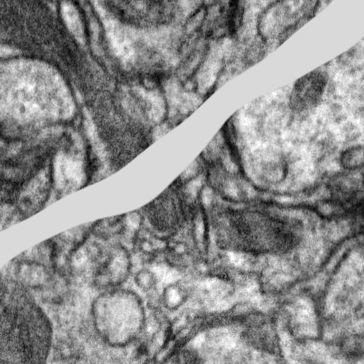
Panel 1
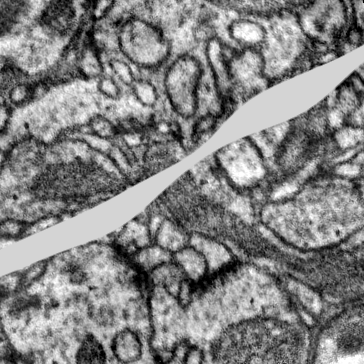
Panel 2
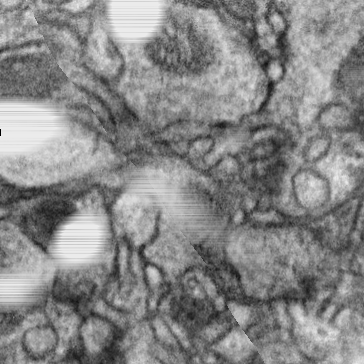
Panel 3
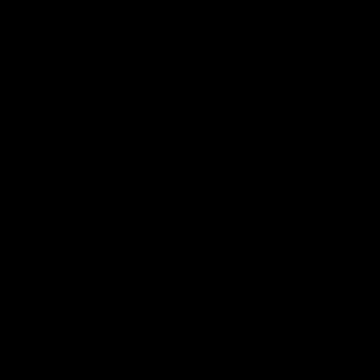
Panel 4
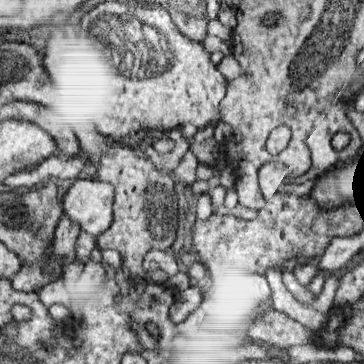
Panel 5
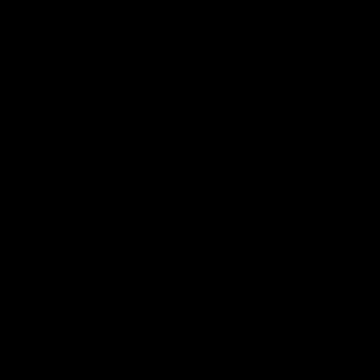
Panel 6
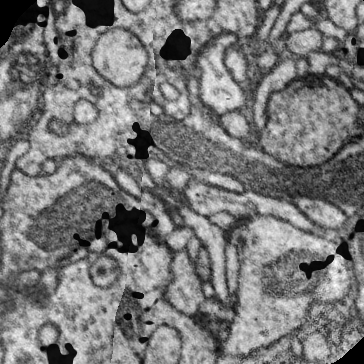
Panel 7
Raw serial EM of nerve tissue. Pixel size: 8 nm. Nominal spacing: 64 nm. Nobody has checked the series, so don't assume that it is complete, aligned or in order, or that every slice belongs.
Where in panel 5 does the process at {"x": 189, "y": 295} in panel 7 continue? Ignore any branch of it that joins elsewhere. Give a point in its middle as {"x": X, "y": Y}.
{"x": 175, "y": 84}

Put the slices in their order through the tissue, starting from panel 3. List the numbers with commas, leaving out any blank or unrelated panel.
3, 5, 2, 1, 7

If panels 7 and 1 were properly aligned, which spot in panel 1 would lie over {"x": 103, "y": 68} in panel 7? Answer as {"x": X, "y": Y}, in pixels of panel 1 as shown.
{"x": 135, "y": 318}

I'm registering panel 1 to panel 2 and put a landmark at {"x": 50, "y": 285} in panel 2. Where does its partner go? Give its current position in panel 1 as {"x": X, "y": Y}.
{"x": 316, "y": 163}

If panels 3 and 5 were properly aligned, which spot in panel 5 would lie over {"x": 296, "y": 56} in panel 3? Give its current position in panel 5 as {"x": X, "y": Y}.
{"x": 250, "y": 50}

